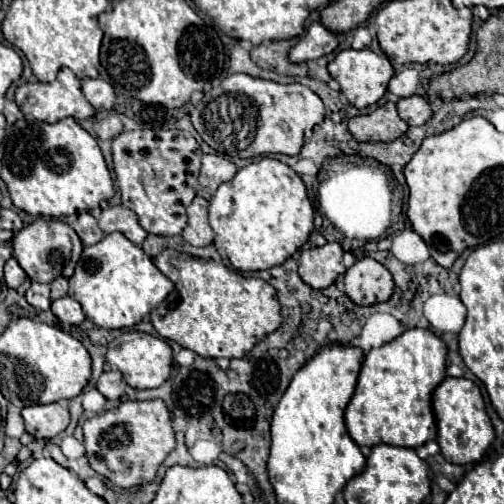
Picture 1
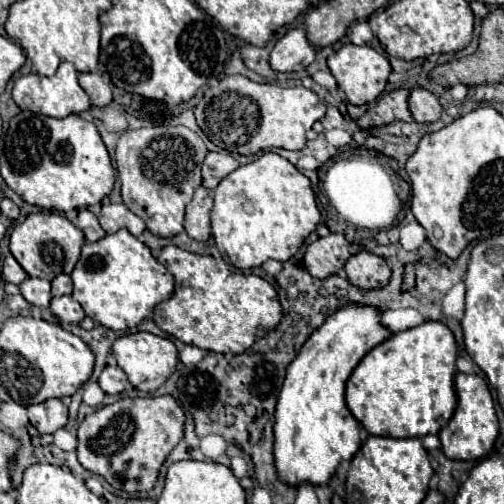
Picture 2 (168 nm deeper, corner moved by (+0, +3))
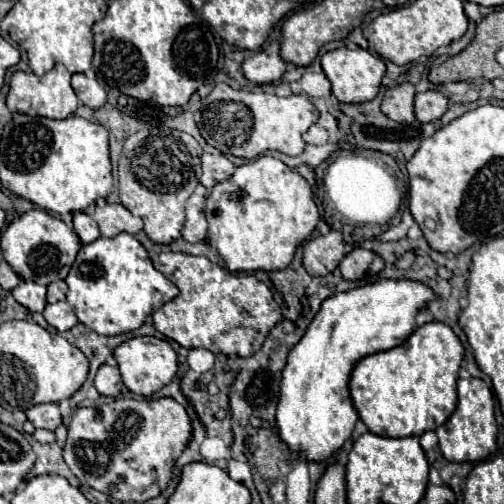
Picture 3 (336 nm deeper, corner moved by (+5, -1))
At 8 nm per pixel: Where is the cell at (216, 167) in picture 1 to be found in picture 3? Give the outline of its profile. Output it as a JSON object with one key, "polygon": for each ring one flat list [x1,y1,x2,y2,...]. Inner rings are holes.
{"polygon":[[202,154,202,176,200,182,212,190,214,184,230,178,234,172,234,164,222,154]]}

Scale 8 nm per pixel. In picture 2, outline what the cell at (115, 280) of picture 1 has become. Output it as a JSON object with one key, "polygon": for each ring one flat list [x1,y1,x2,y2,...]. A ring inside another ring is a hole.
{"polygon":[[129,230,107,234,97,242,85,242,81,258,71,274,73,294,85,314,95,322,111,330,127,330,145,320,153,308,167,300,175,290,175,280,163,264,159,264,151,250,139,242]]}

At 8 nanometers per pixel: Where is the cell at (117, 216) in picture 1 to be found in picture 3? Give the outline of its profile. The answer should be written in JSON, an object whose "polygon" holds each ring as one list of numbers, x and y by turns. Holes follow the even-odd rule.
{"polygon":[[102,204,88,207,85,213,91,215,100,228,100,234,106,238,112,238,120,232,128,232,128,234,138,234,142,230,142,220,132,216,122,204]]}

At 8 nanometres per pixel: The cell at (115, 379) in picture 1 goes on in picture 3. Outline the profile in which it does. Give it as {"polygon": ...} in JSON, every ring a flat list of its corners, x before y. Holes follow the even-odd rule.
{"polygon":[[102,364,98,368,96,378,94,378,94,386,98,388,98,392,102,396,118,396,118,394,122,394,122,380,120,380,118,368,114,368,110,364]]}

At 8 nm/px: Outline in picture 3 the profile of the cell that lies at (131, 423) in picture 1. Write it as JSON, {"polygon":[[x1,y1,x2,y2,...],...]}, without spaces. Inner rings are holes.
{"polygon":[[116,398,110,404,102,404,98,408,78,408,68,426,68,438,62,448,62,458,72,470,72,474,80,480,82,486,90,486,100,490,120,502,146,502,150,498,160,496,168,482,172,480,174,462,186,450,192,440,192,420,182,404,174,398,158,398,158,400,134,400,134,398]]}

